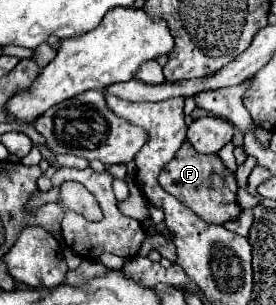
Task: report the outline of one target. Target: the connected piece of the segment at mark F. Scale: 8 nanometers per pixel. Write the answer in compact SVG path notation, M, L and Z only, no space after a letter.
M189 142L181 146L177 156L165 166L165 170L159 174L159 184L173 194L181 204L185 204L189 210L193 210L199 218L203 218L209 224L225 224L241 216L241 206L237 204L237 178L235 172L227 170L223 166L221 158L217 154L197 154Z

